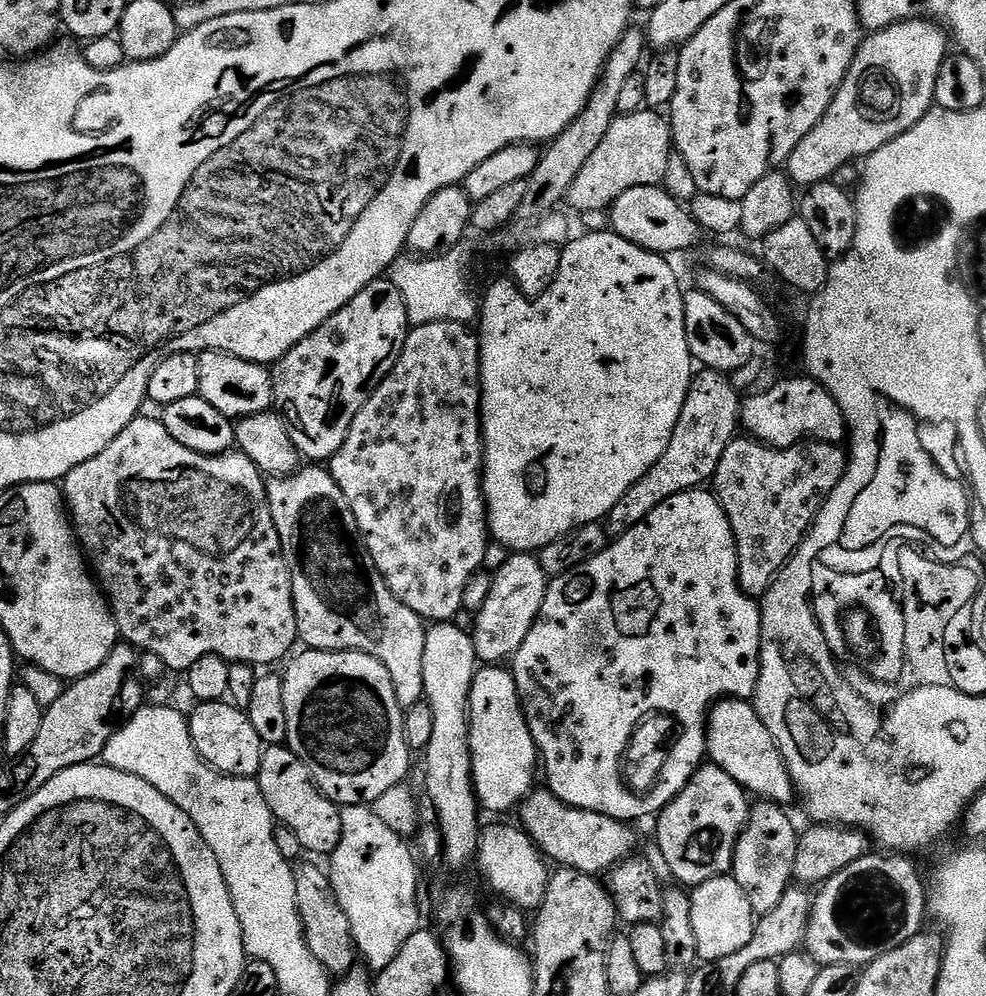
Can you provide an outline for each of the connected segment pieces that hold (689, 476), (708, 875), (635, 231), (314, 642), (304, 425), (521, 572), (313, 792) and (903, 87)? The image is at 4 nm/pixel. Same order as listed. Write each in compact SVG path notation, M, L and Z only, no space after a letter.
M700 370L693 375L682 414L678 414L678 426L674 426L670 446L666 446L666 454L662 454L662 458L646 470L643 478L622 494L618 506L610 510L606 518L609 537L615 538L634 530L634 526L638 526L654 506L662 506L666 498L699 489L715 477L718 462L722 462L722 454L726 454L726 446L737 439L741 399L741 393L725 373Z
M711 762L701 764L700 769L690 778L690 782L655 817L656 836L654 843L662 850L666 858L671 879L685 889L693 890L700 884L719 876L729 875L732 871L732 859L736 853L736 839L744 832L750 811L750 796L743 786L734 782L726 770Z
M634 186L634 190L626 190L626 194L622 194L612 204L610 228L626 238L626 242L634 242L634 246L661 254L696 248L700 239L706 236L691 211L681 201L674 199L663 186Z
M304 466L300 471L291 476L277 476L267 481L268 486L268 505L270 506L270 514L274 518L274 526L278 530L278 538L282 542L282 550L286 558L286 566L290 570L290 578L292 579L292 593L294 594L294 610L296 611L296 635L299 643L305 649L315 650L317 652L365 652L374 658L378 658L378 662L382 662L382 666L386 666L386 670L390 674L390 678L394 682L394 694L398 698L401 708L407 710L410 706L414 706L420 700L424 699L424 683L422 682L422 654L426 654L426 624L421 620L418 614L414 614L414 610L410 610L410 606L406 606L402 602L398 602L398 598L394 598L394 594L386 586L386 582L382 578L382 574L374 566L374 562L368 556L363 543L360 540L360 532L356 528L354 522L354 510L350 510L350 502L346 502L346 494L342 494L342 490L338 486L338 482L334 482L331 471L324 466Z
M381 278L370 282L342 310L335 312L318 330L314 330L302 342L298 342L271 369L272 398L275 407L288 425L288 433L301 457L312 462L331 461L332 455L346 442L350 422L354 414L366 406L372 391L390 374L392 367L402 354L410 325L406 302L390 278Z
M518 552L507 558L509 560L497 570L492 580L492 589L476 616L476 625L470 628L477 661L488 666L499 665L515 656L522 642L526 642L526 634L530 634L542 610L550 583L550 577L542 570L535 555Z
M268 746L264 749L262 766L258 777L262 798L270 806L277 825L289 830L298 837L301 849L305 853L328 858L342 839L341 809L327 800L320 787L313 782L310 770L287 746Z
M925 19L903 20L901 24L873 32L861 39L854 62L838 94L834 94L834 102L830 102L818 126L814 126L814 130L810 130L810 134L806 134L806 138L802 138L802 142L798 142L798 146L794 146L788 156L786 175L793 185L800 187L801 184L801 189L807 190L812 184L832 180L839 168L874 155L882 146L886 146L886 142L906 134L906 130L913 128L927 112L932 111L938 70L942 70L944 57L950 52L948 44L949 33L941 25Z

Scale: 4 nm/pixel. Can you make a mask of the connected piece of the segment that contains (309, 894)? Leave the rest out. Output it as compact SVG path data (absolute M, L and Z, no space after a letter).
M301 863L295 869L294 898L298 902L298 914L304 927L306 946L314 958L333 977L344 975L355 963L357 957L356 944L352 940L350 922L335 897L334 886L328 877L327 871L316 864Z

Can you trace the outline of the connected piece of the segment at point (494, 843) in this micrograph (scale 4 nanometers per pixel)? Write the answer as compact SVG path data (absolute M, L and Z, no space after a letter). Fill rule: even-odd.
M512 824L483 825L478 849L478 865L484 871L488 884L500 896L505 896L509 905L521 910L539 909L548 889L550 864L543 852L524 831L523 827Z

